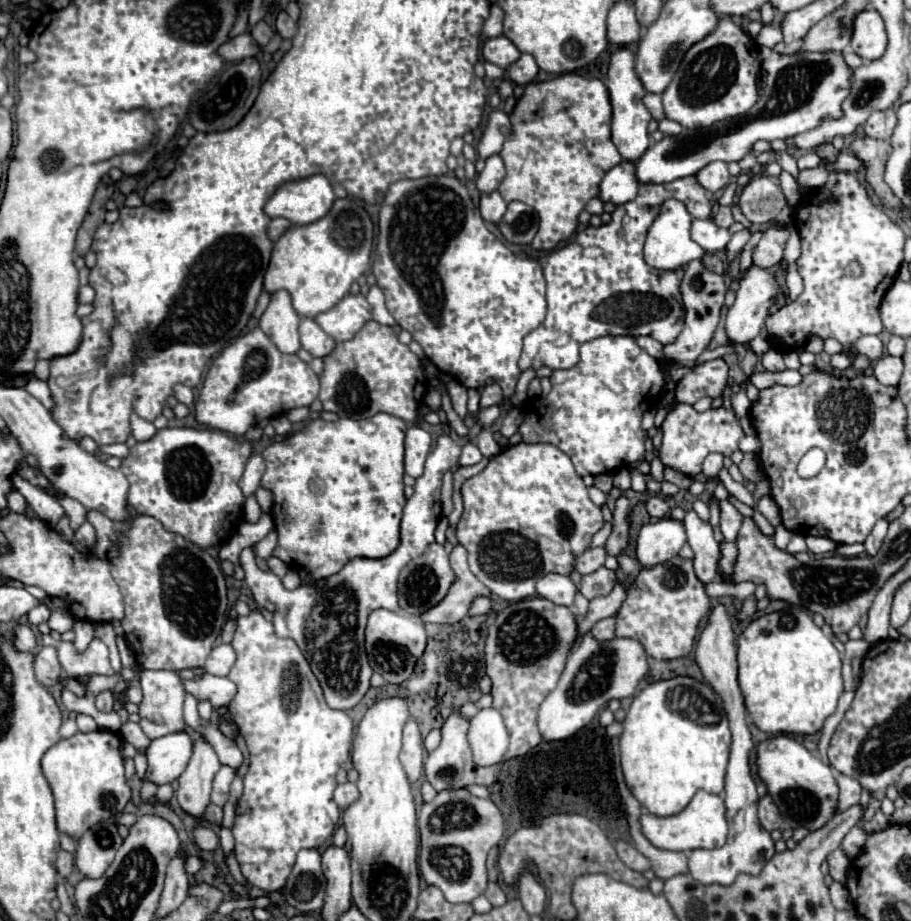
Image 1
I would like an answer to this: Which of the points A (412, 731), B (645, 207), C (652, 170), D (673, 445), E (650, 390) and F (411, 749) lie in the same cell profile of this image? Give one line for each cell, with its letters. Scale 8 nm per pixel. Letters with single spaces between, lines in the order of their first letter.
A F
B
C
D
E

